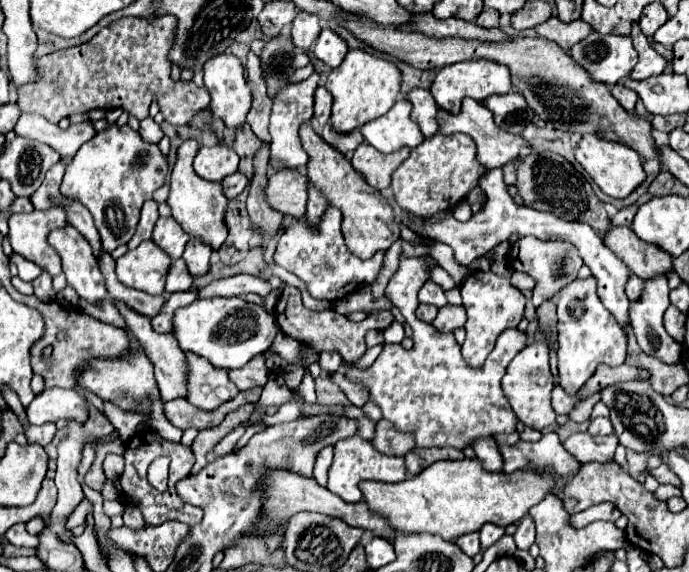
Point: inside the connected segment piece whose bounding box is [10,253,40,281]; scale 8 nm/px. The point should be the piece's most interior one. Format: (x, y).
(27, 271)

